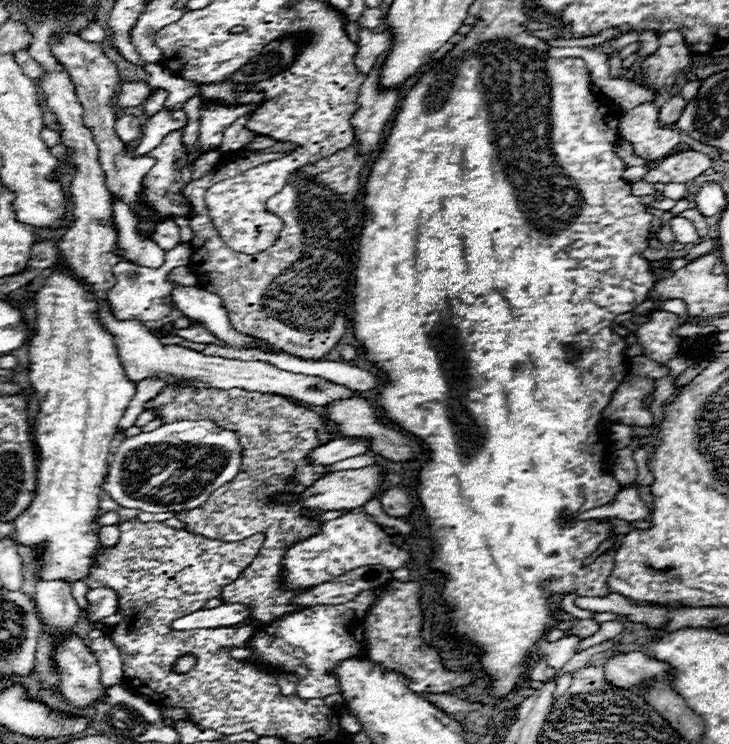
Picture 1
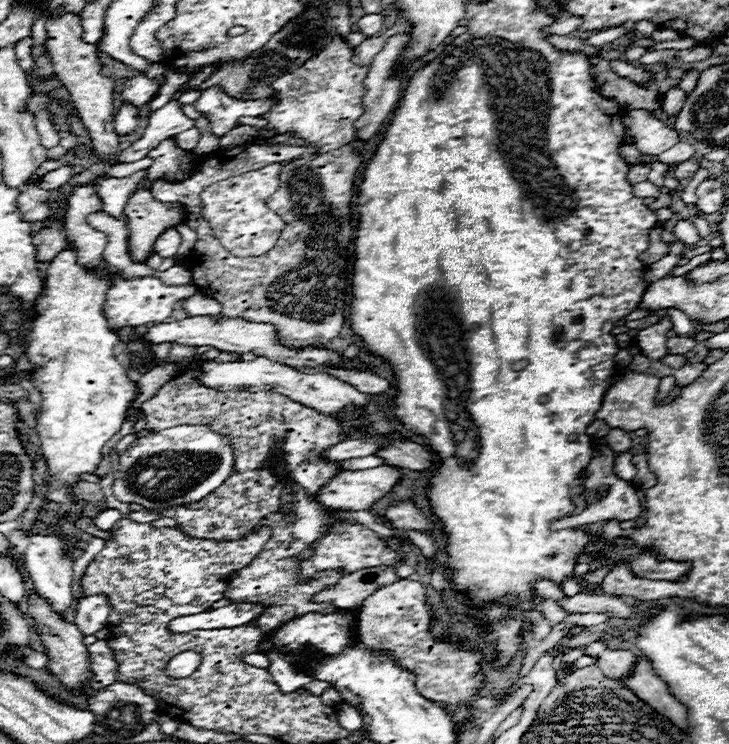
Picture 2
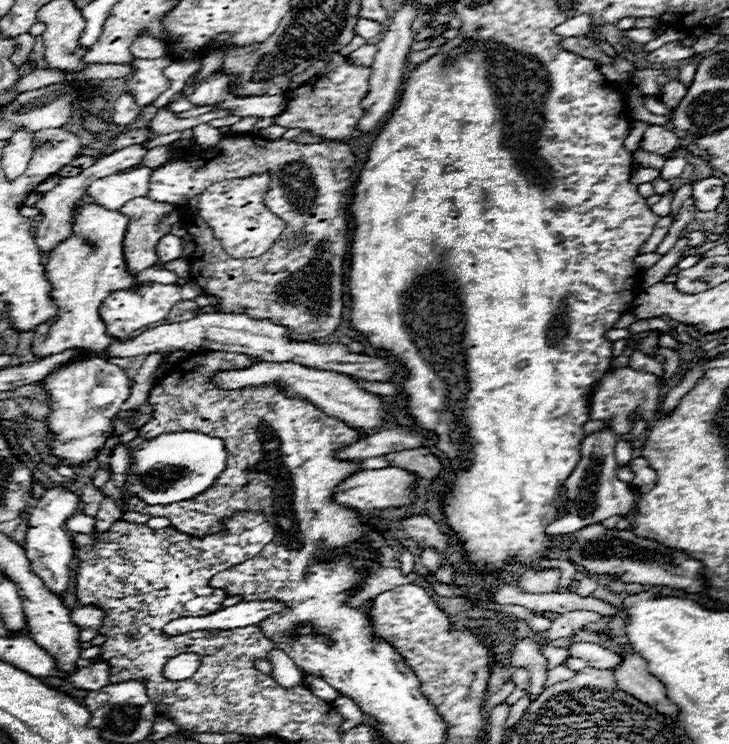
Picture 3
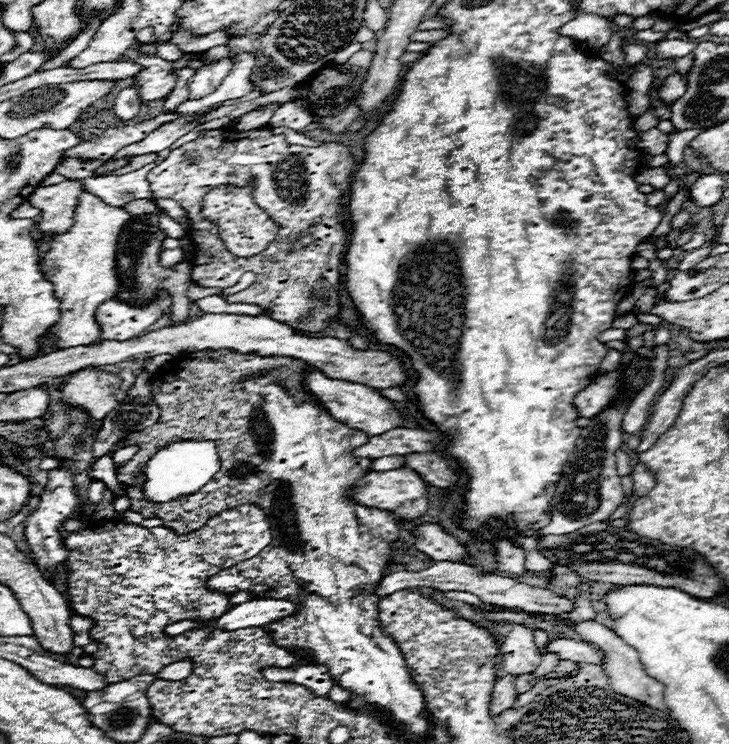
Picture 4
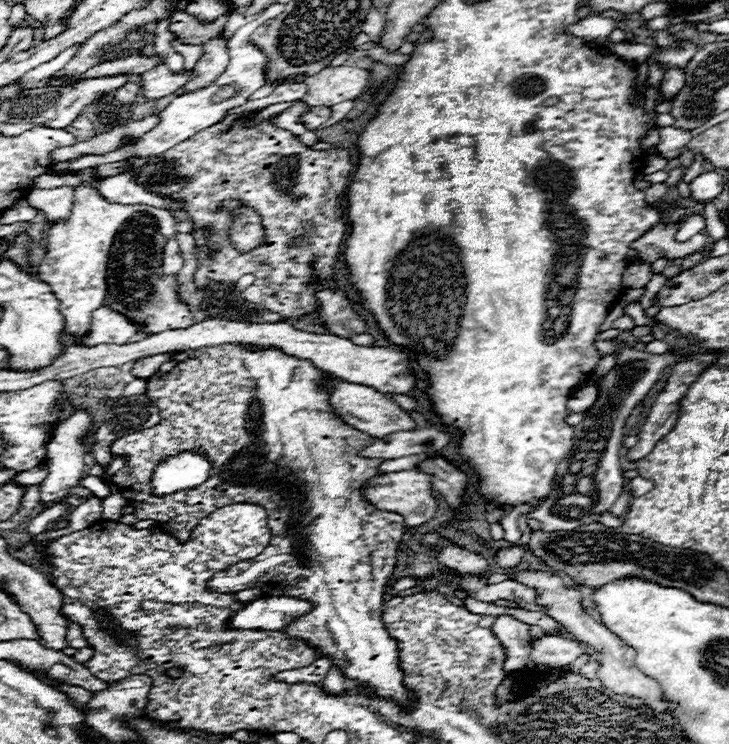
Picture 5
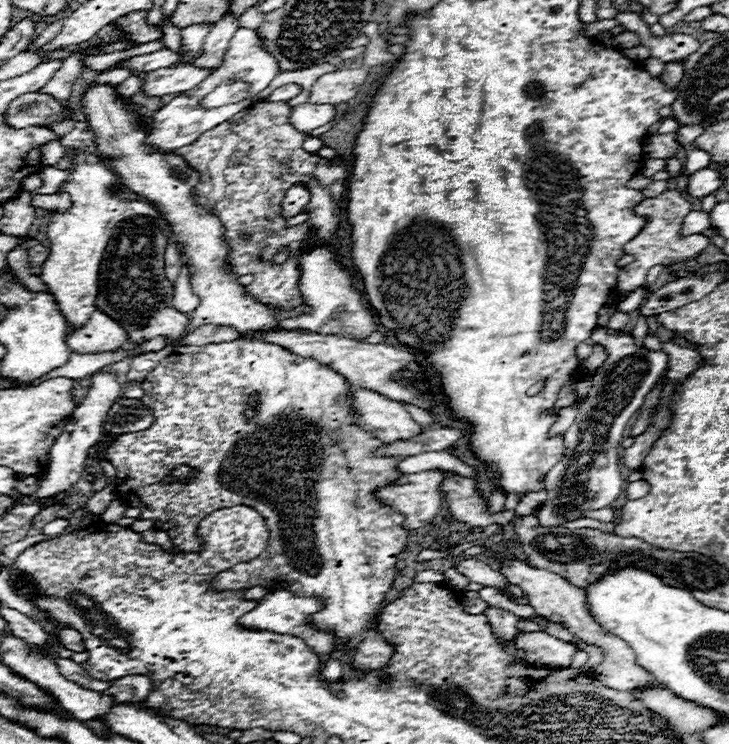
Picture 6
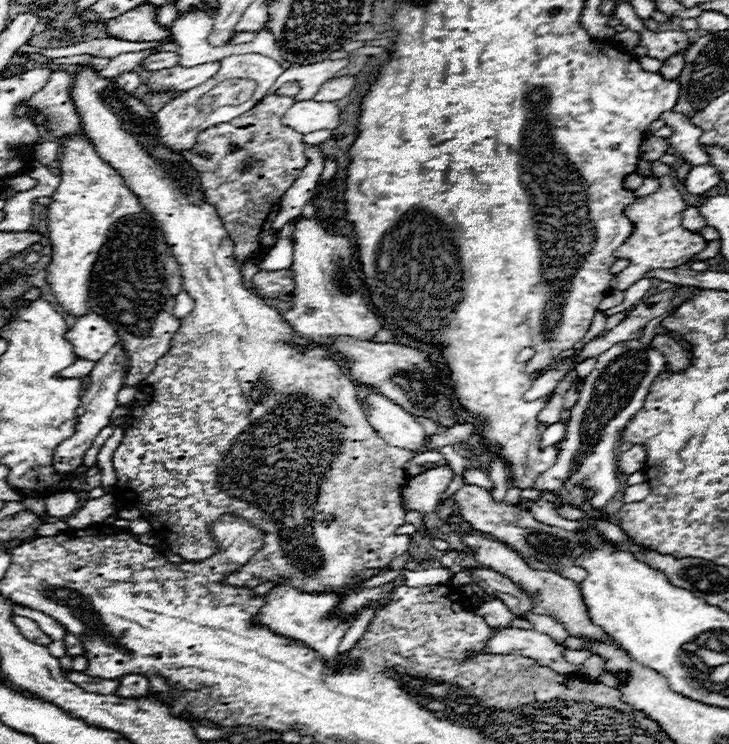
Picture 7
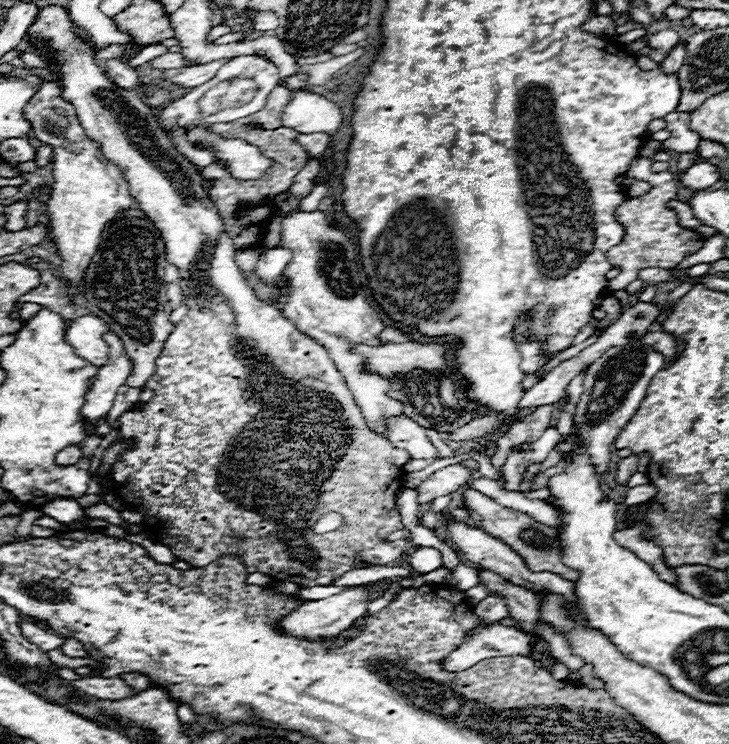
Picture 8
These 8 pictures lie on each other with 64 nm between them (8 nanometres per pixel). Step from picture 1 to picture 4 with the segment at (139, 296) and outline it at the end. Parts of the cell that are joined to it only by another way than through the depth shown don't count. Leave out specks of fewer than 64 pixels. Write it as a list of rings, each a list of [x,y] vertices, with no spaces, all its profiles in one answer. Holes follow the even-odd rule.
[[[190,284],[190,288],[188,288],[188,298],[194,302],[194,300],[200,300],[200,298],[204,298],[204,296],[210,296],[210,294],[218,294],[220,296],[220,290],[212,290],[212,288],[202,288],[202,286],[198,286],[198,284]],[[158,290],[156,298],[148,306],[110,298],[96,310],[96,320],[102,328],[104,340],[130,340],[158,322],[170,310],[170,306],[172,298],[166,290]]]

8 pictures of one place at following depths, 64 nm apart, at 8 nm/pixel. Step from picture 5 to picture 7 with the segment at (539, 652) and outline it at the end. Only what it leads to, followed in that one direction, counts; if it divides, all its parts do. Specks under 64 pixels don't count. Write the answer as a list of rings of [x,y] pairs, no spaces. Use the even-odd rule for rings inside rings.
[[[496,630],[488,640],[488,650],[496,654],[522,654],[536,660],[542,666],[552,668],[558,674],[576,672],[578,666],[566,662],[566,646],[552,640],[548,634],[536,630]]]

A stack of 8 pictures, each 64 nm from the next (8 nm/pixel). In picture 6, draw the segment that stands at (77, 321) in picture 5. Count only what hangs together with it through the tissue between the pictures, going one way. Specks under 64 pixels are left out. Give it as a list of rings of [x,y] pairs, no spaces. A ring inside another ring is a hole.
[[[74,150],[72,160],[74,172],[68,176],[68,184],[62,186],[62,192],[68,192],[72,198],[72,208],[64,214],[52,214],[48,224],[48,242],[50,242],[50,254],[46,262],[40,266],[40,278],[56,296],[58,308],[62,316],[74,326],[74,330],[82,328],[90,314],[96,310],[96,298],[98,298],[98,270],[100,260],[106,252],[106,244],[112,236],[112,230],[118,222],[130,218],[130,216],[147,215],[157,218],[165,234],[170,233],[167,220],[154,206],[146,202],[122,202],[114,196],[110,196],[110,186],[116,180],[116,174],[108,170],[104,164],[98,164],[98,158],[94,154],[86,154],[80,150]]]

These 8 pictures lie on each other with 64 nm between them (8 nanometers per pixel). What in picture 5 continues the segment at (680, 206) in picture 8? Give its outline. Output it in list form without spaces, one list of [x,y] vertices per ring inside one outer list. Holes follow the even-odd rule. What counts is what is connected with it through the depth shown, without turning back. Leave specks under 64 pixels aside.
[[[688,216],[682,226],[676,232],[676,240],[678,242],[686,242],[692,234],[698,234],[702,228],[706,226],[706,220],[702,216]]]

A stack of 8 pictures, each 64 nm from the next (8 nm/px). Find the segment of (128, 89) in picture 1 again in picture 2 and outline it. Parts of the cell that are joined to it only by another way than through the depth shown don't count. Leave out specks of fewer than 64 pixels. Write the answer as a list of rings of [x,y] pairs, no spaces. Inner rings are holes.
[[[138,74],[138,76],[134,76],[134,78],[130,78],[128,82],[122,84],[120,100],[134,104],[134,106],[142,106],[142,104],[146,104],[154,98],[158,88],[160,86],[154,84],[150,78],[146,78],[144,74]]]

